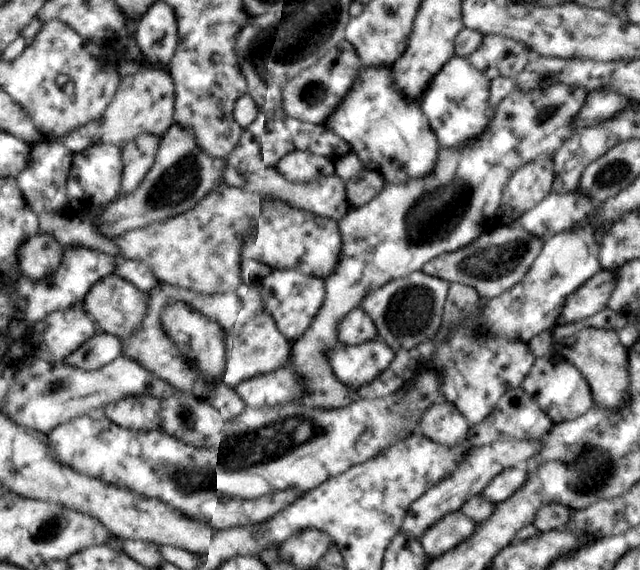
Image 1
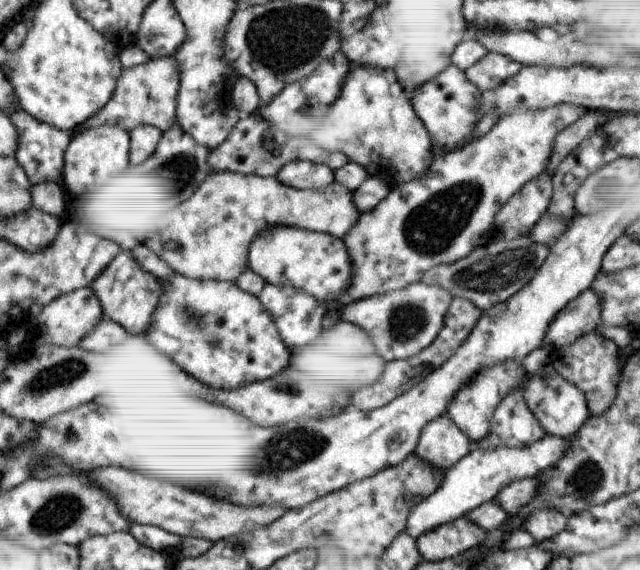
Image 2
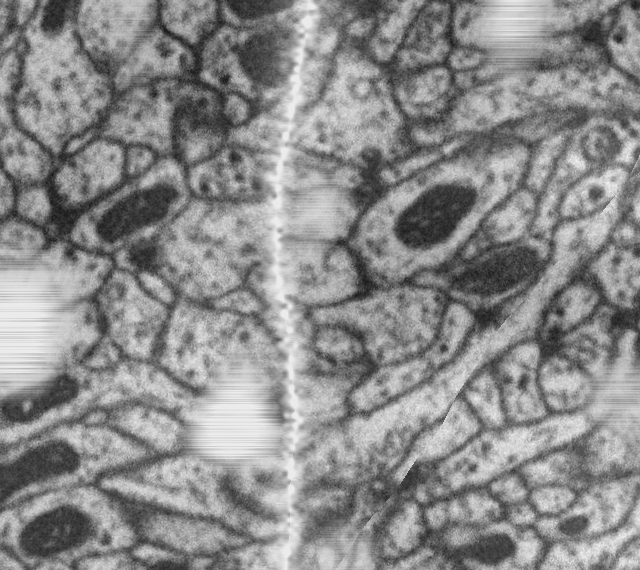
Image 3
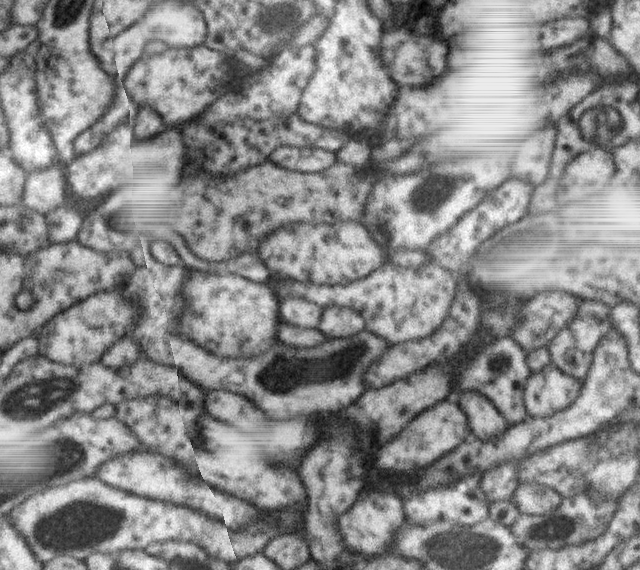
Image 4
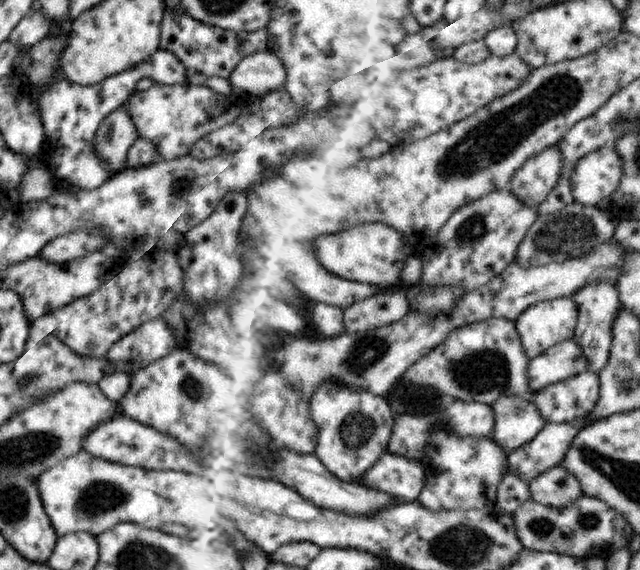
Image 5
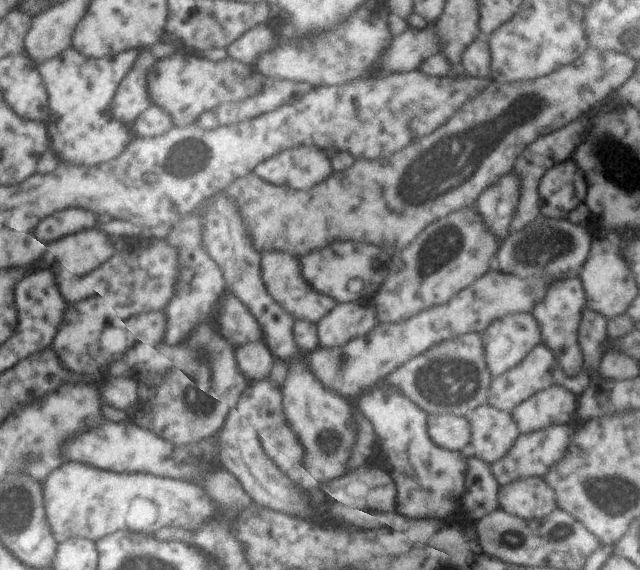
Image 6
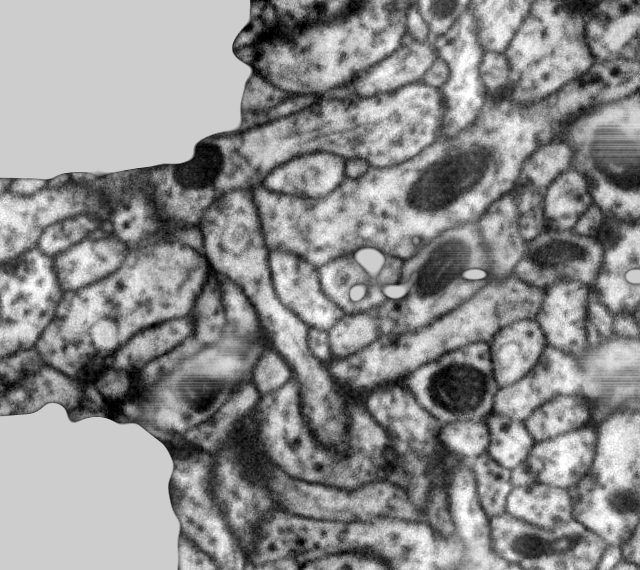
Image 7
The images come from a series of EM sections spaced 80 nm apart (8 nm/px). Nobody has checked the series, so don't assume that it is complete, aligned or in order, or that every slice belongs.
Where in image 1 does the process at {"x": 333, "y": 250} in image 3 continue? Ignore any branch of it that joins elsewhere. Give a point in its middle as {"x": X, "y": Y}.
{"x": 281, "y": 237}

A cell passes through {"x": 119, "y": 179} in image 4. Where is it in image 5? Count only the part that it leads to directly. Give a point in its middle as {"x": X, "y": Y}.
{"x": 116, "y": 134}

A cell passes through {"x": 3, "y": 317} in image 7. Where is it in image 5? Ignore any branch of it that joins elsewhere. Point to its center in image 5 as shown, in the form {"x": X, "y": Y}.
{"x": 5, "y": 308}

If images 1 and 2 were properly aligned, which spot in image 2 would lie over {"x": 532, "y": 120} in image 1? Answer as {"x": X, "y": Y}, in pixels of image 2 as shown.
{"x": 530, "y": 133}

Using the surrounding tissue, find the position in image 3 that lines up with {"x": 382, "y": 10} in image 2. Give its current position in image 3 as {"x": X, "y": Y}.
{"x": 375, "y": 14}

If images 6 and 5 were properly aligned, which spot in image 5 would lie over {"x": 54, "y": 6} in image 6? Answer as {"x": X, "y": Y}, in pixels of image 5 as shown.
{"x": 47, "y": 34}

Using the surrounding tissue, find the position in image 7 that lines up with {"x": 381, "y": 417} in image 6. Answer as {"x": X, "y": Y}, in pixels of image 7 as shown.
{"x": 392, "y": 425}

